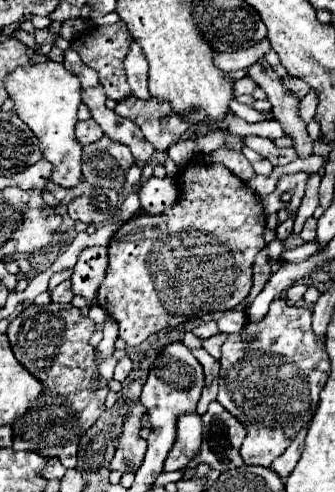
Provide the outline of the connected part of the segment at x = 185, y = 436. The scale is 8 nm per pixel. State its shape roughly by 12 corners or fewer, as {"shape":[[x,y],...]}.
{"shape":[[196,411],[178,415],[164,471],[184,469],[202,441]]}

